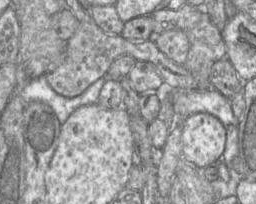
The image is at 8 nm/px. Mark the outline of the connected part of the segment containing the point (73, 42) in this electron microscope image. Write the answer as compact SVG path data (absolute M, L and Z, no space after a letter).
M78 22L78 28L67 41L66 50L62 60L51 60L46 72L46 80L50 87L58 94L73 98L82 94L91 84L106 76L112 62L122 56L128 55L136 61L145 61L153 64L163 82L174 90L195 90L192 75L183 65L176 64L167 58L156 46L153 39L145 41L132 41L121 35L108 35L95 23Z

